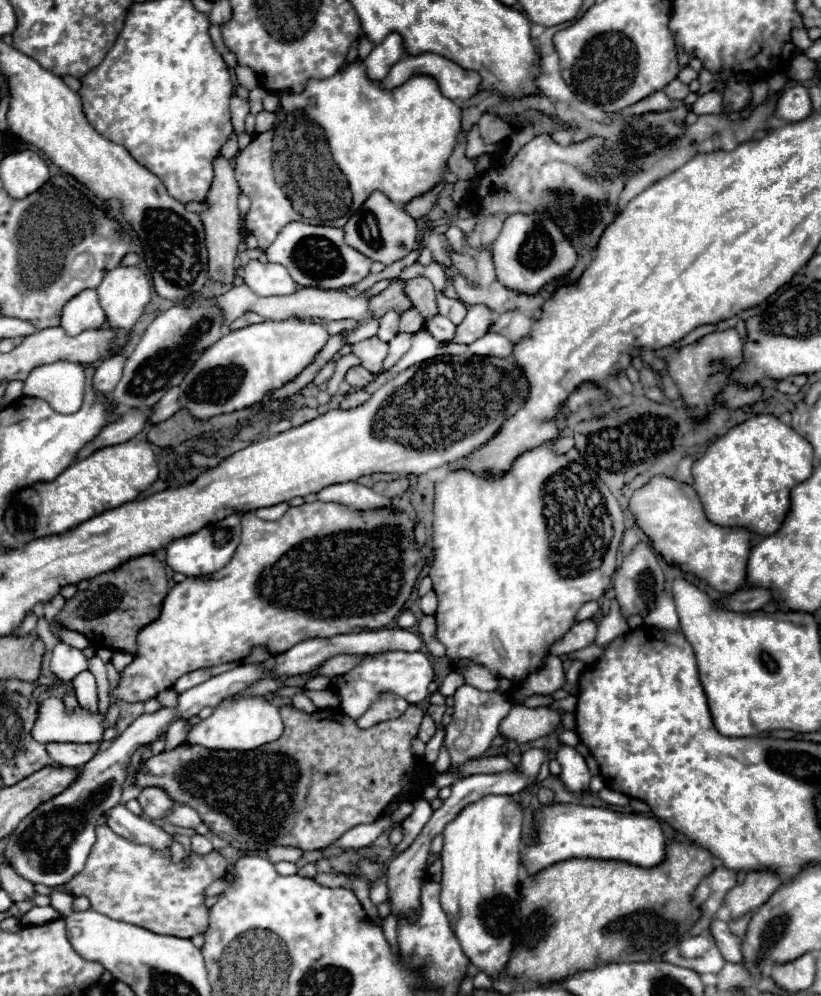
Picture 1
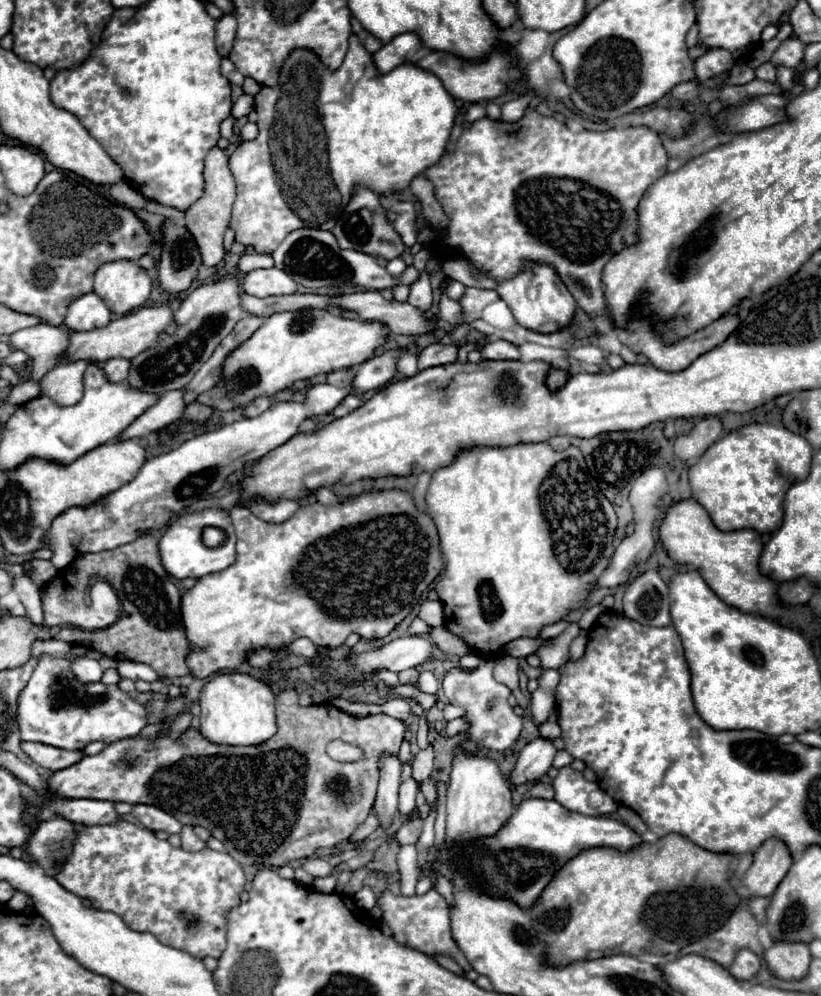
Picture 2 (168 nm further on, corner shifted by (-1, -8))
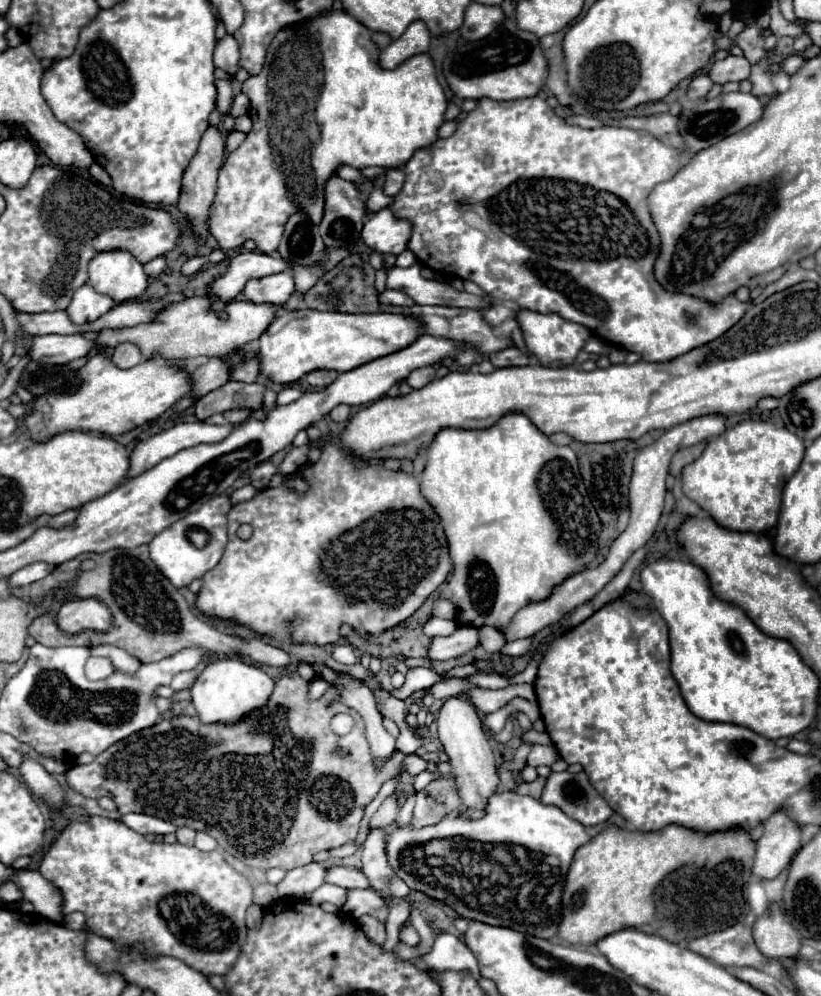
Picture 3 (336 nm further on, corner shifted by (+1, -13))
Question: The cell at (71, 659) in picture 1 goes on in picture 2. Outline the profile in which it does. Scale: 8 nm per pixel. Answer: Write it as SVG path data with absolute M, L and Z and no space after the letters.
M87 656L75 660L75 664L71 664L71 670L73 670L75 676L79 676L79 680L85 682L85 684L87 684L87 682L99 682L101 676L103 676L103 668L99 666L99 662L93 660L93 658L87 658Z

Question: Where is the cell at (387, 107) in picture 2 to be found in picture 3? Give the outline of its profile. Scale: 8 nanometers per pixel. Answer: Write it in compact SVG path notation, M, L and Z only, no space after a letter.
M329 11L325 15L319 15L315 19L309 19L301 25L293 25L293 27L277 33L277 37L273 39L269 51L267 51L267 59L265 59L261 73L257 77L249 77L243 83L243 93L251 101L249 117L253 121L253 129L247 133L247 139L243 141L243 145L227 155L227 159L219 171L219 189L217 189L217 197L213 203L213 213L211 213L209 225L211 225L211 235L217 239L221 249L235 249L235 247L241 247L245 241L253 239L257 249L261 253L269 255L279 247L281 233L285 231L285 221L293 213L299 213L299 211L305 213L313 225L321 223L321 217L325 211L325 181L329 181L329 177L333 177L339 167L349 165L355 169L363 169L363 167L395 169L399 165L405 165L405 161L409 161L409 157L413 157L413 149L425 149L425 145L433 145L433 141L437 141L437 131L445 121L447 99L445 99L445 93L437 81L431 57L429 55L415 55L395 69L383 69L377 61L377 55L379 55L379 49L371 41L371 31L343 11Z

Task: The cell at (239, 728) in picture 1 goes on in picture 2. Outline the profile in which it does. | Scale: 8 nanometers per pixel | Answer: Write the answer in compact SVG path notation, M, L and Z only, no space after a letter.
M215 674L201 690L201 732L215 744L251 746L269 740L275 734L275 694L267 682L249 674Z

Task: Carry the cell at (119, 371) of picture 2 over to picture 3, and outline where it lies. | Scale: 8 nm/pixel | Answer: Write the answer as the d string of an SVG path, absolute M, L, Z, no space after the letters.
M123 343L123 345L119 345L119 347L111 353L111 361L113 361L119 369L131 369L133 365L139 365L139 363L145 361L145 359L143 359L141 351L139 351L135 345Z

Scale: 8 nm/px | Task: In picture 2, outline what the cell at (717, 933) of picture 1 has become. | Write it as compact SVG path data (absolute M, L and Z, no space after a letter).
M741 950L735 956L735 962L731 964L729 972L739 980L753 980L757 976L759 968L761 968L759 956L755 952L751 952L751 950Z

